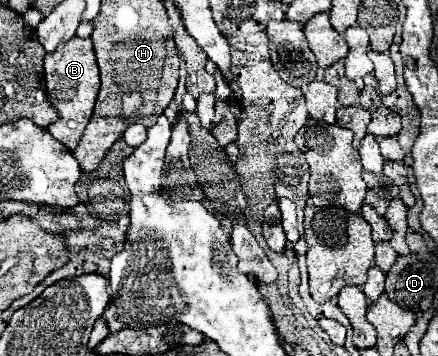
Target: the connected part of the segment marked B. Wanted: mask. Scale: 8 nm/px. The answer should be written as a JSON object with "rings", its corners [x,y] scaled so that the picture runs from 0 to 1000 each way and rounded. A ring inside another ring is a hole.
{"rings":[[[176,107],[135,124],[135,135],[103,157],[103,219],[112,247],[112,281],[135,315],[135,337],[116,348],[107,365],[126,393],[148,404],[158,421],[171,421],[180,404],[189,365],[212,320],[212,298],[226,258],[226,191],[217,174],[217,146],[208,107]]]}

